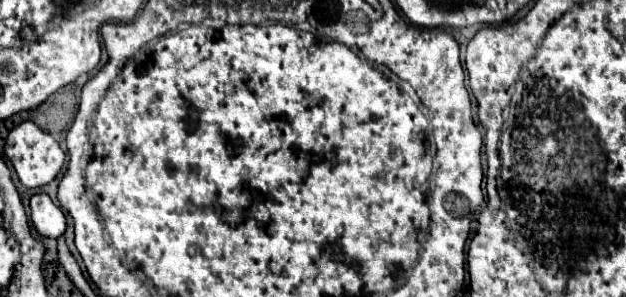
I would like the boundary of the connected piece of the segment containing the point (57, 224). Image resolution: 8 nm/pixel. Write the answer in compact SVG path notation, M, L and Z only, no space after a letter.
M35 193L31 197L31 223L47 239L59 239L65 233L65 215L47 193Z

